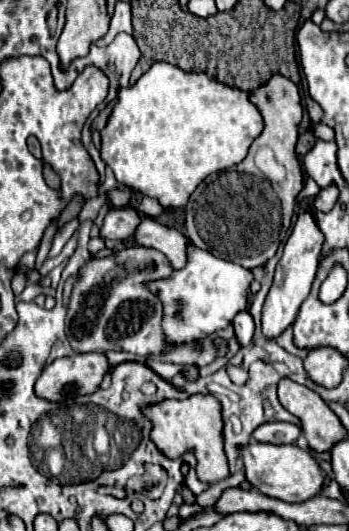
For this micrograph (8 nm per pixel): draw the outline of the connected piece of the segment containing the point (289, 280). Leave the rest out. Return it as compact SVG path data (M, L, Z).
M301 210L297 216L297 222L293 226L293 232L285 244L285 252L277 264L275 270L275 280L273 286L265 298L265 306L263 306L263 334L269 338L279 336L289 324L293 324L301 302L307 298L311 284L315 280L315 272L319 266L319 258L321 258L321 248L325 242L325 234L321 232L321 228L317 226L315 218L311 212Z

